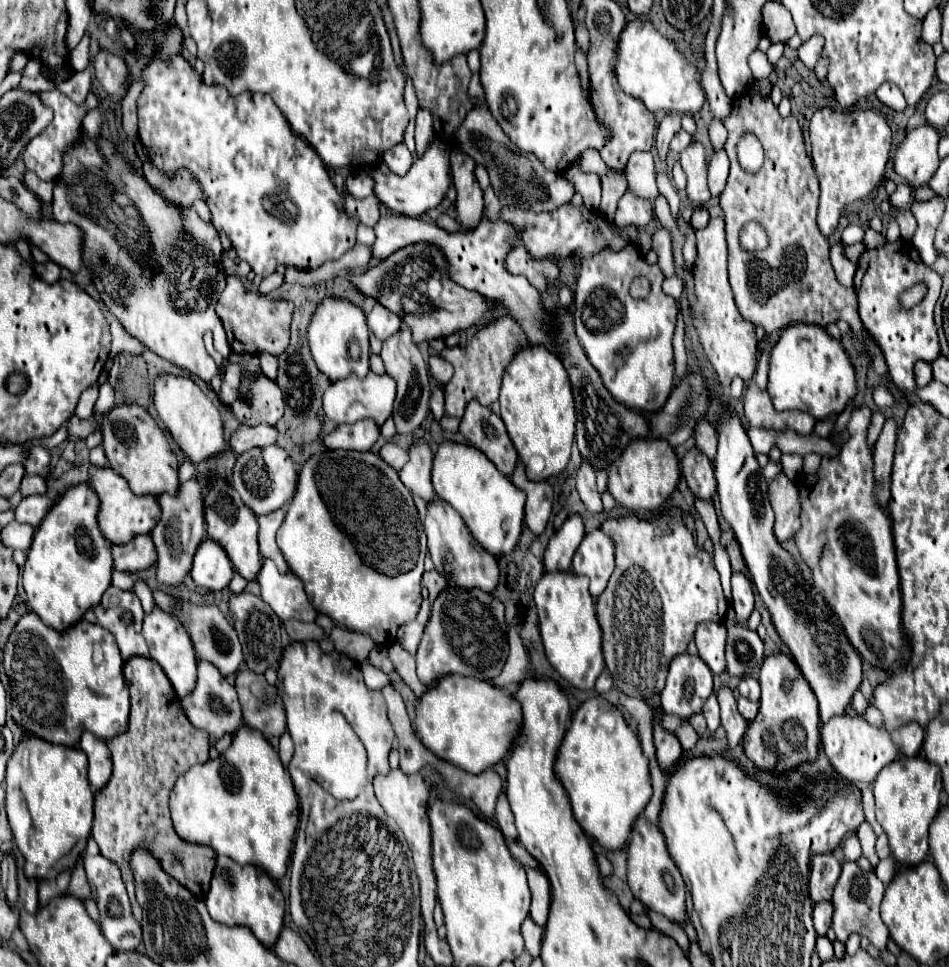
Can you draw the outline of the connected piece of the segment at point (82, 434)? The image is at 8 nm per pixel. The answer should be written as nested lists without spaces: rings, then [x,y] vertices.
[[[78,416],[70,418],[68,422],[68,438],[70,440],[86,440],[86,436],[92,432],[92,424],[88,420],[82,420]]]

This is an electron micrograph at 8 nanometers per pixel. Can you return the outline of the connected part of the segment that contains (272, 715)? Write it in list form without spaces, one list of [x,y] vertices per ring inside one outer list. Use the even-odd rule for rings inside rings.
[[[242,670],[236,676],[236,692],[244,712],[244,724],[260,730],[266,738],[280,736],[286,730],[282,700],[276,690],[266,684],[264,674]]]

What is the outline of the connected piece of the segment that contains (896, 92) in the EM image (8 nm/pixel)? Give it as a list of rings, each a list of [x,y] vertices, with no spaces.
[[[880,86],[876,96],[878,96],[878,100],[882,104],[886,104],[892,110],[898,110],[898,112],[906,110],[906,100],[904,100],[904,96],[902,96],[898,86]]]

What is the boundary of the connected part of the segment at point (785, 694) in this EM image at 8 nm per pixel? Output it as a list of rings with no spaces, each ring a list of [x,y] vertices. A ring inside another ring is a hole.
[[[782,652],[768,656],[760,670],[760,686],[760,712],[744,736],[746,756],[754,760],[758,768],[772,772],[786,772],[804,760],[814,760],[820,746],[818,700],[794,660]]]

